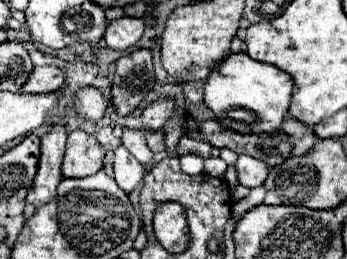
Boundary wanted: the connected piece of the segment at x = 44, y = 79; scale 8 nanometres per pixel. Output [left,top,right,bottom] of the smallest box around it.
[21,67,65,95]

